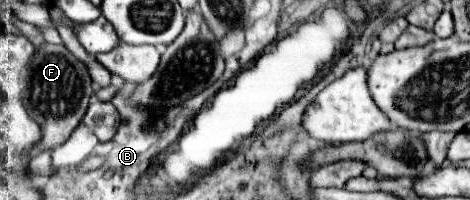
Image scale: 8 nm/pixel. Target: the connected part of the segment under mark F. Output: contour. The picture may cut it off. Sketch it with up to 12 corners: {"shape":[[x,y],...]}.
{"shape":[[41,44],[21,102],[41,126],[33,154],[83,120],[91,76],[63,44]]}

